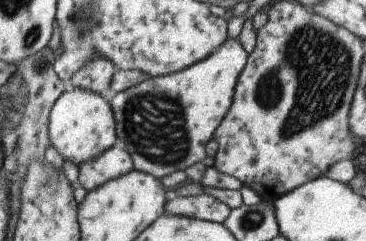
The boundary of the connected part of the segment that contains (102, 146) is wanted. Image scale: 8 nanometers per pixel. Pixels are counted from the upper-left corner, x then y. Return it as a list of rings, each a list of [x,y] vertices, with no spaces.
[[[69,88],[62,92],[50,108],[47,134],[49,144],[64,158],[80,166],[102,154],[118,143],[115,122],[107,96],[94,94],[90,90]]]

